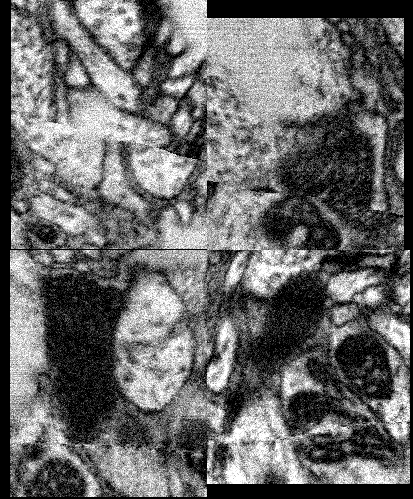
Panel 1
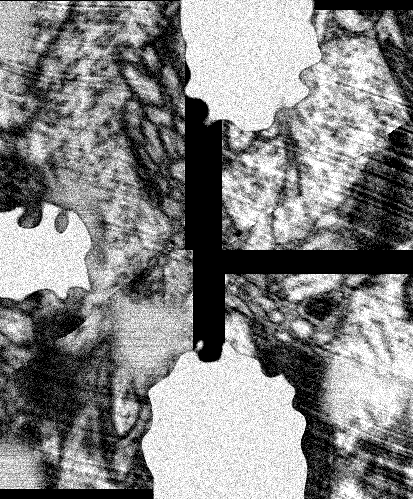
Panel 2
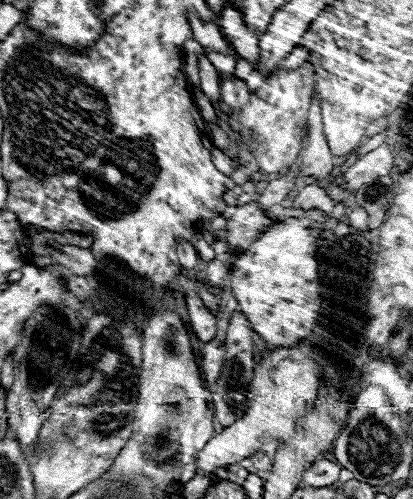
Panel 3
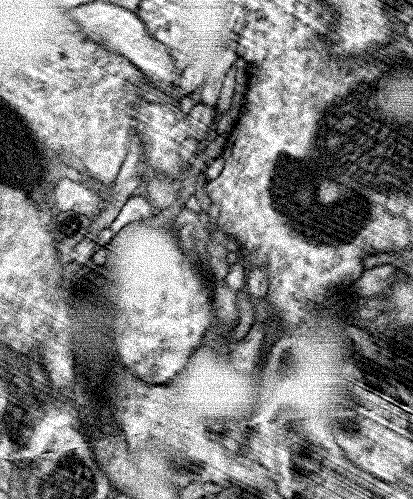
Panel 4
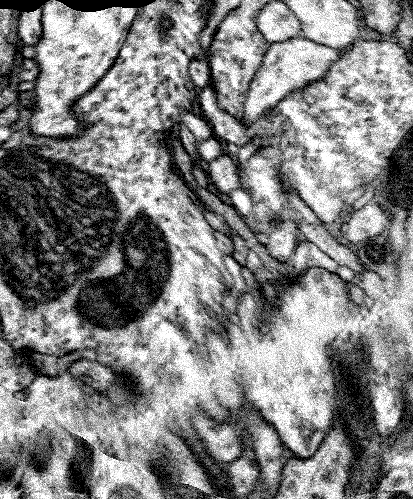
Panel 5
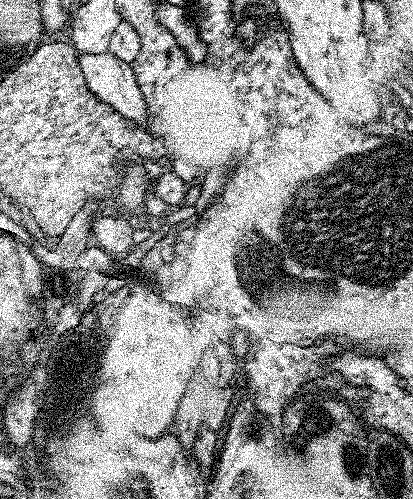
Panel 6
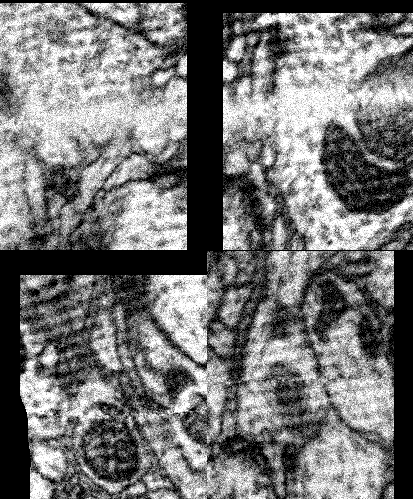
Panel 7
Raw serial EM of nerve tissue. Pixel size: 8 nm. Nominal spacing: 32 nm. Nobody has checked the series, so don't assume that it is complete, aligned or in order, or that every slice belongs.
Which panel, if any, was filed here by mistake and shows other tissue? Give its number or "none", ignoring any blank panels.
none

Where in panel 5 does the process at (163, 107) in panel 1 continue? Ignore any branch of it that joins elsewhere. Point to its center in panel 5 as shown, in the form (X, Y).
(223, 173)

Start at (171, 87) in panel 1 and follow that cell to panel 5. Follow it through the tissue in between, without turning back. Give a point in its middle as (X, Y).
(208, 151)

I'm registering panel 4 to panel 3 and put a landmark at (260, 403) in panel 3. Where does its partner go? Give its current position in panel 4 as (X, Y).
(191, 434)

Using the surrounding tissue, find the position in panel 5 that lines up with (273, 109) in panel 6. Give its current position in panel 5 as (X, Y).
(131, 96)

